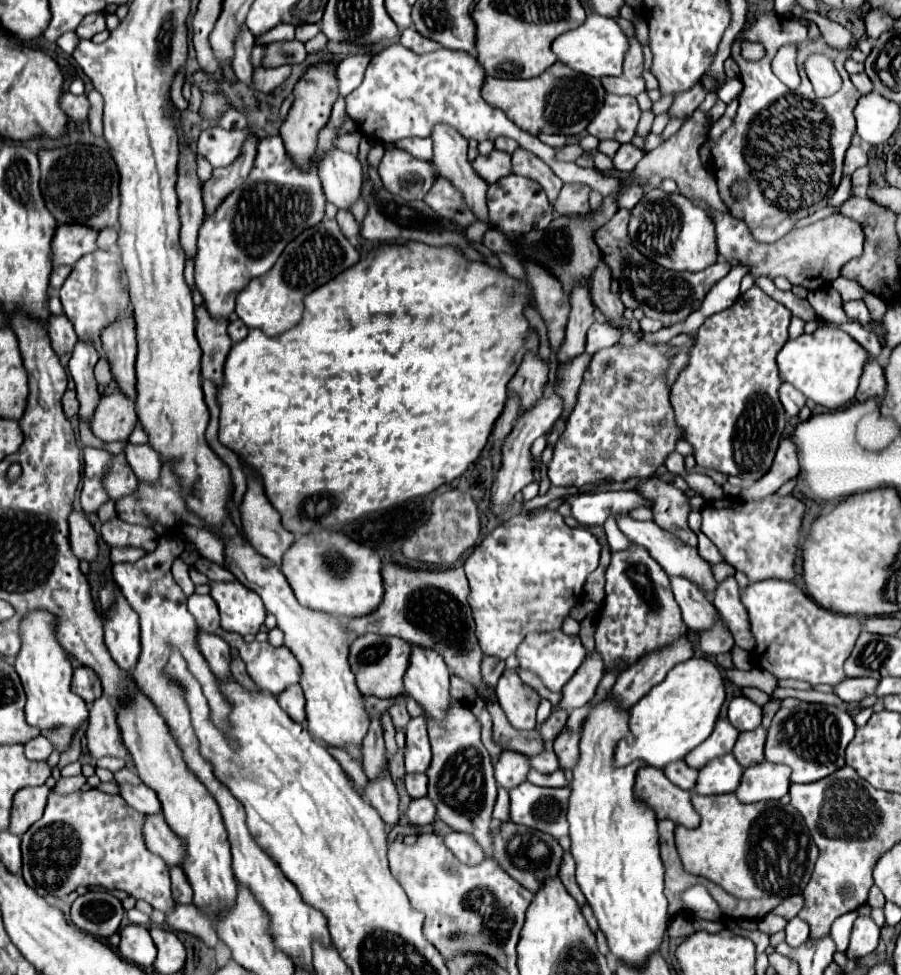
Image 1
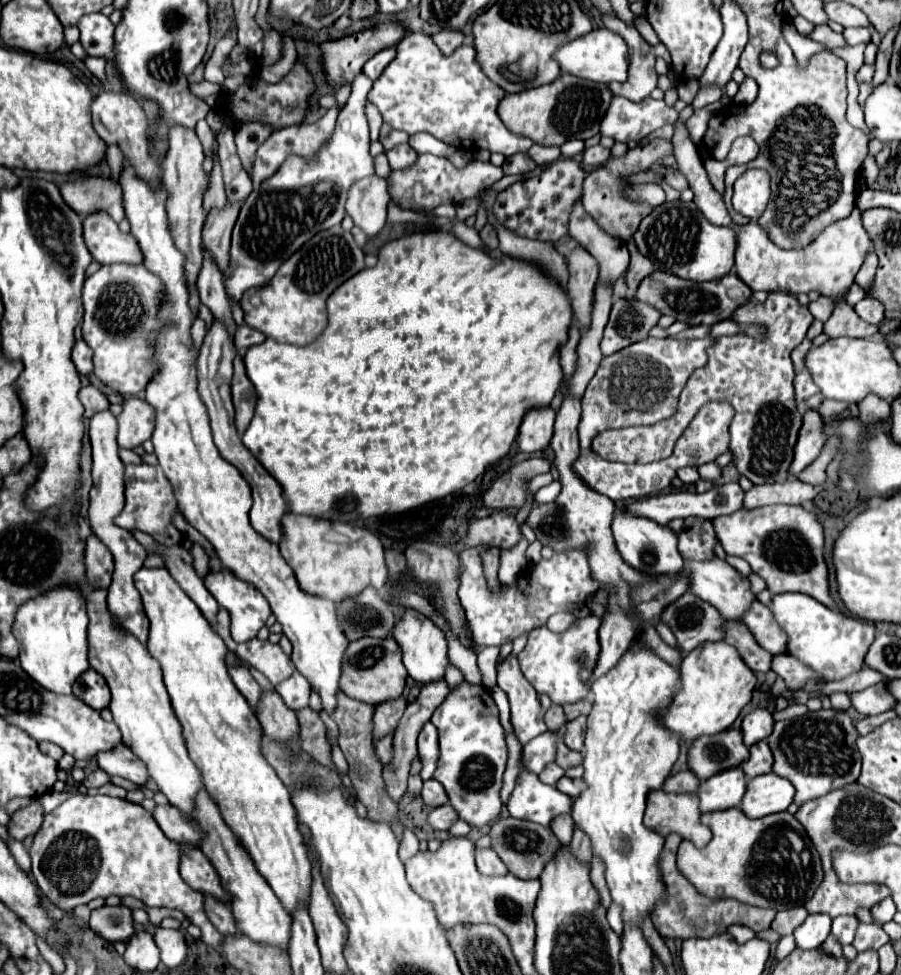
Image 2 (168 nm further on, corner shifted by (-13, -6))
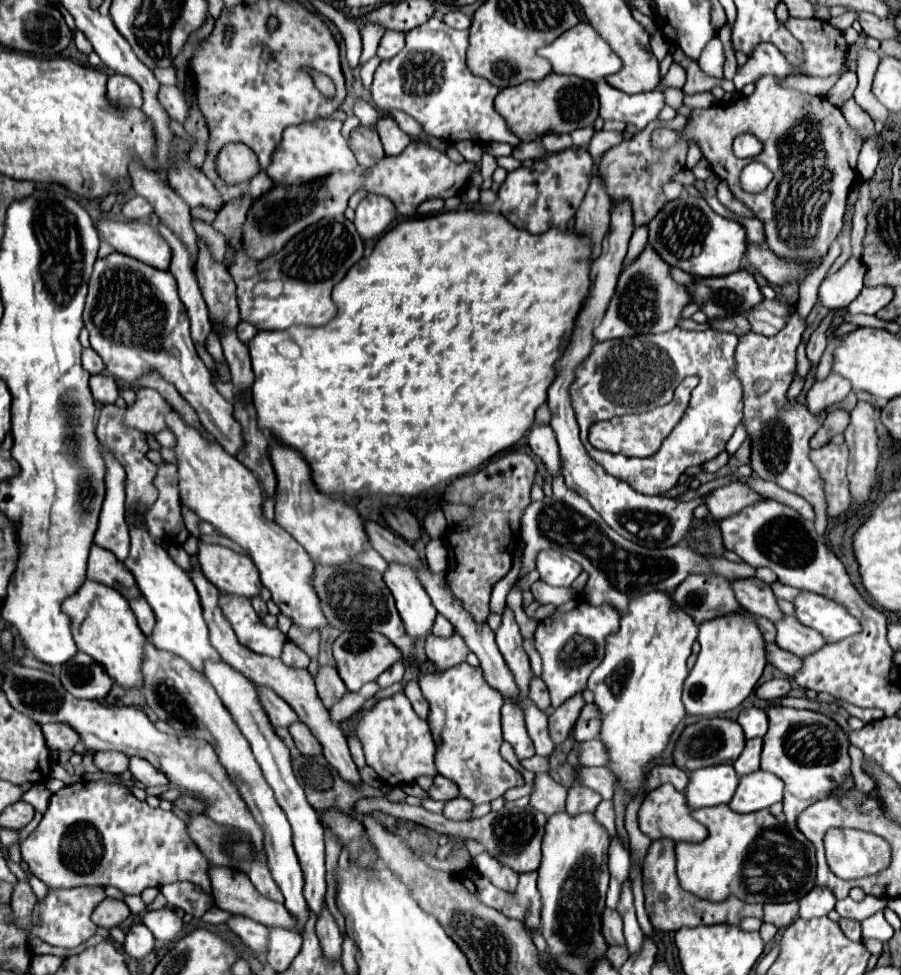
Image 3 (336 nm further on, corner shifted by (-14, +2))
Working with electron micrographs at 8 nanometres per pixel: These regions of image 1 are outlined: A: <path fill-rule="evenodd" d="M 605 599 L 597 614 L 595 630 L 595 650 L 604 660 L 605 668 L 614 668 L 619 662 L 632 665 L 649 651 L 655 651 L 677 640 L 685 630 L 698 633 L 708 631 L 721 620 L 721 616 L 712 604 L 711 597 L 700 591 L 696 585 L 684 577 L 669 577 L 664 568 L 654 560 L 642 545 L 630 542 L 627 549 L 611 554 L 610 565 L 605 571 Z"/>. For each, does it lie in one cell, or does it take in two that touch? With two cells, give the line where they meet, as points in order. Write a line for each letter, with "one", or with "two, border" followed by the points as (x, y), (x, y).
A: two, border (669, 577), (674, 600), (678, 605), (678, 611), (687, 629)

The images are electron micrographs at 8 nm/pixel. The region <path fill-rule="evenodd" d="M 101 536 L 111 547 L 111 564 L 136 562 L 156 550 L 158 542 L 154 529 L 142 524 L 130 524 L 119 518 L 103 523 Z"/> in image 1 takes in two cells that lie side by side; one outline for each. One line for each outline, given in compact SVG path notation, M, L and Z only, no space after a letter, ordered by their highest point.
M119 518L103 523L101 536L110 547L136 547L146 554L156 550L158 542L154 529L142 524L130 524Z
M111 547L110 562L116 564L120 562L136 562L146 555L146 552L136 547Z

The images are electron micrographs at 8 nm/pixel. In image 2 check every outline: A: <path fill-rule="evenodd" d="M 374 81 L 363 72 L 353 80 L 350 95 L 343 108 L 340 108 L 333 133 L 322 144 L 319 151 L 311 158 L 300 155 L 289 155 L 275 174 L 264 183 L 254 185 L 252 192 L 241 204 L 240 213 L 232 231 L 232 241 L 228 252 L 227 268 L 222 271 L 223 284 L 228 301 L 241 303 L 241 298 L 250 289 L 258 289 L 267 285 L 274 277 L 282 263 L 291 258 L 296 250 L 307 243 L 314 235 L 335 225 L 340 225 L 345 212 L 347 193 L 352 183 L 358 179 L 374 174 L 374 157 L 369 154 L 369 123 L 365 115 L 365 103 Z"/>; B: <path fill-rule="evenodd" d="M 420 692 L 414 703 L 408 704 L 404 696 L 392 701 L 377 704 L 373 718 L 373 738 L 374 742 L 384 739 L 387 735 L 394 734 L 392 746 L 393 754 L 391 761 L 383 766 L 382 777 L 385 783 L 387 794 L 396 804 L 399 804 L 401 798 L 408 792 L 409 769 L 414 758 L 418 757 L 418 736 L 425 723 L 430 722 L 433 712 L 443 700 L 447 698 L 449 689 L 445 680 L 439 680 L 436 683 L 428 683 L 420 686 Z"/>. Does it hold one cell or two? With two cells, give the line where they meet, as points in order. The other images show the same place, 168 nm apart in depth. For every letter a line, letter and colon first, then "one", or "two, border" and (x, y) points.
A: one
B: two, border (408, 704), (393, 731), (394, 733)

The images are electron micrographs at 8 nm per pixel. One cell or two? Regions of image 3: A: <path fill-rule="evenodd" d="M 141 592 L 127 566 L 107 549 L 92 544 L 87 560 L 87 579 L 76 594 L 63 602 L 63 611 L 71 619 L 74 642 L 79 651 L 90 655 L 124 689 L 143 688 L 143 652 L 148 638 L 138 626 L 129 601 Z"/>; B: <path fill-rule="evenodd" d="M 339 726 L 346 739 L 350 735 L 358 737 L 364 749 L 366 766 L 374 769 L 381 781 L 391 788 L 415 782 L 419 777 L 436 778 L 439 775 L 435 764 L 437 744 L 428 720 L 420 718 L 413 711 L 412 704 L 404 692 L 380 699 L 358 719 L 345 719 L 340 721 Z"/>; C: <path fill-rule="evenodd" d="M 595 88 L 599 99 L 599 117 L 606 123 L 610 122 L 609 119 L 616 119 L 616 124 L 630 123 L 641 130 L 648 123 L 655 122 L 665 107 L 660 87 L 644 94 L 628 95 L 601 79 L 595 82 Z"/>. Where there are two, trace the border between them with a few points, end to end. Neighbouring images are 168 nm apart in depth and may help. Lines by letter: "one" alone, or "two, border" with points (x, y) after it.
A: two, border (87, 579), (91, 578), (111, 586), (128, 601)
B: one
C: one

